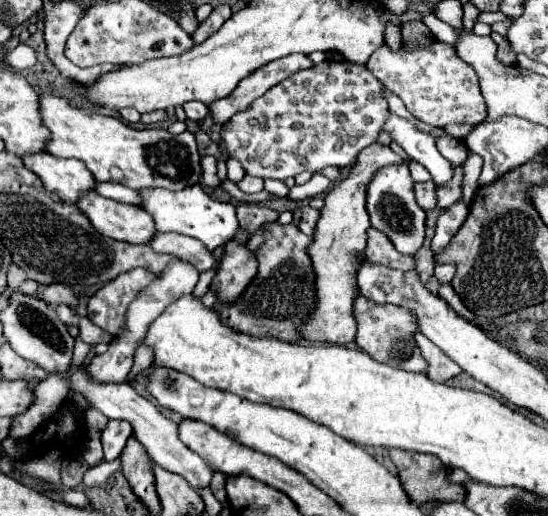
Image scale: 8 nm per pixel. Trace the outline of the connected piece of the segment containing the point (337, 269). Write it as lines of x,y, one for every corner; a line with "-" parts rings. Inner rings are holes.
368,145
362,155
358,155
356,165
350,169
350,175
326,193
326,207
320,211
320,219
314,229
314,241
308,247
314,275
316,275
316,307
310,317
300,325
298,333
306,341
318,343
338,343
346,345
356,335
356,319
354,319
354,299
358,293
356,273
360,259
364,259
366,247
366,231
370,227
368,211
366,211
366,187
370,177
382,165
402,163
400,155
396,155
390,147
384,145

